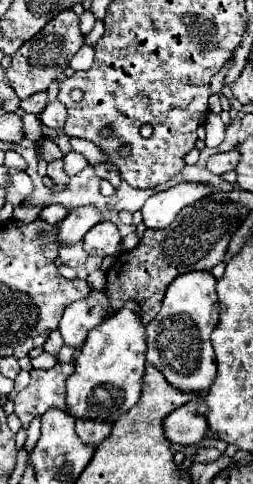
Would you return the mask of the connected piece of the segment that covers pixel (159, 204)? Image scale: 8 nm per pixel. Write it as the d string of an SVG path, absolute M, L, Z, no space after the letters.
M178 183L166 191L154 193L142 207L144 225L148 229L164 229L168 227L174 217L186 207L196 203L198 199L206 197L206 193L212 193L212 187L208 183Z

